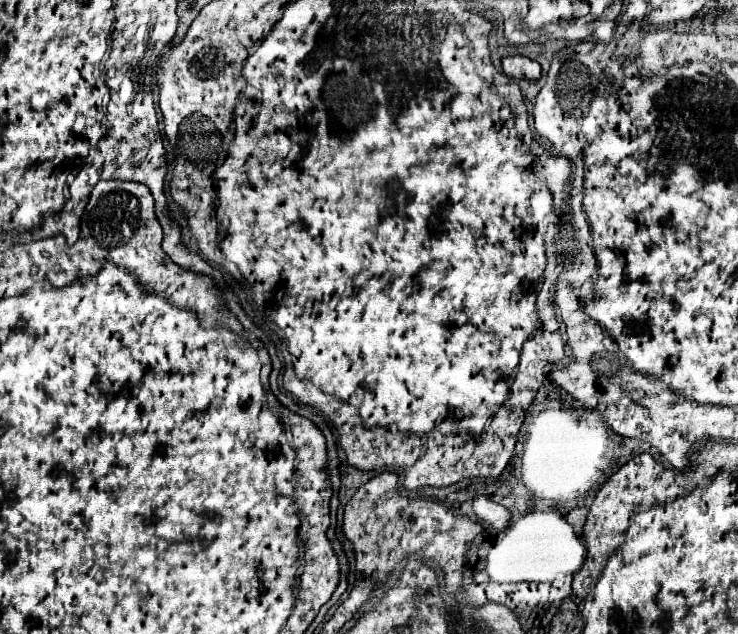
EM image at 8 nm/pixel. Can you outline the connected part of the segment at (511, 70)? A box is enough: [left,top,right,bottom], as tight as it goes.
[502,57,540,81]

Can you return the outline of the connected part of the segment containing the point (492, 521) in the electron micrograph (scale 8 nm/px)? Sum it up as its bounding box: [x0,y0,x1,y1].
[474,497,510,532]

